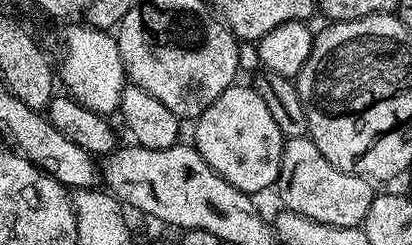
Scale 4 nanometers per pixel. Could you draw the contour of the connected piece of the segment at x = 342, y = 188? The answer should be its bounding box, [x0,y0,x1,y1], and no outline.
[279,136,374,226]

